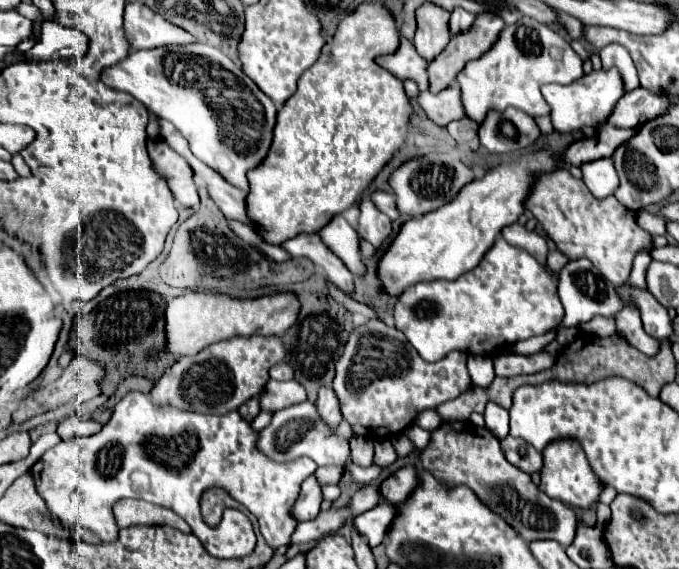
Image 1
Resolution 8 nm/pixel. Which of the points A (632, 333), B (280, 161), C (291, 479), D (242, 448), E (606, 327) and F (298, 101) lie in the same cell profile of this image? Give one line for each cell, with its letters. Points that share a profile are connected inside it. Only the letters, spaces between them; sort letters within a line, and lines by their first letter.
A
B F
C D
E

